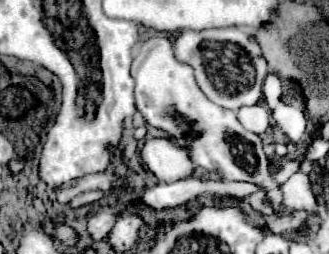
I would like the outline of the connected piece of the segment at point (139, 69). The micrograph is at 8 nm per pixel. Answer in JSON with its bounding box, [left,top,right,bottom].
[132,36,282,210]

